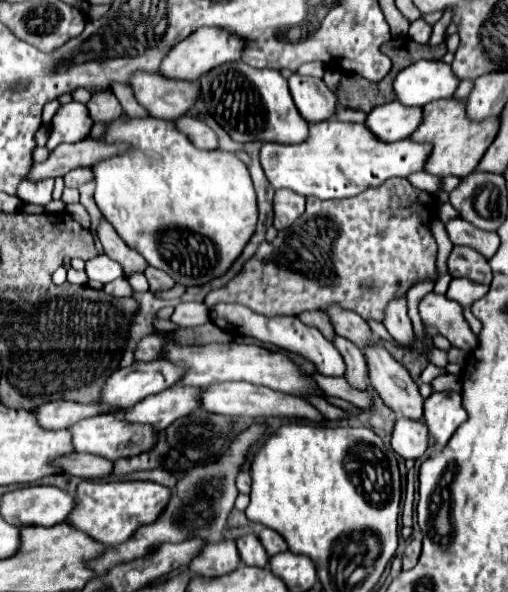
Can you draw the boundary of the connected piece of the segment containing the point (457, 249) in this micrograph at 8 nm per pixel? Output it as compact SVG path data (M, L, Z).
M454 245L450 257L448 257L448 273L452 279L466 277L474 283L490 285L492 283L492 269L488 265L488 259L480 255L472 247Z

